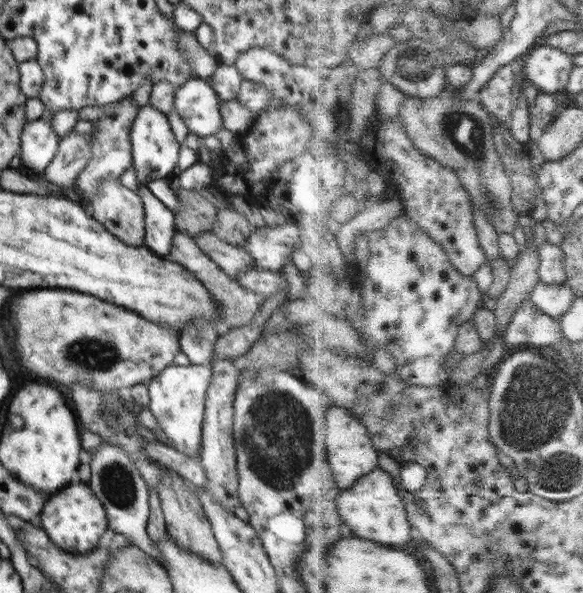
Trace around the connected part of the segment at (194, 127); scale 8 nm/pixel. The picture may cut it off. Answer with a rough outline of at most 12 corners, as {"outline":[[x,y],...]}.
{"outline":[[207,79],[177,89],[174,111],[204,138],[223,128],[221,99]]}

